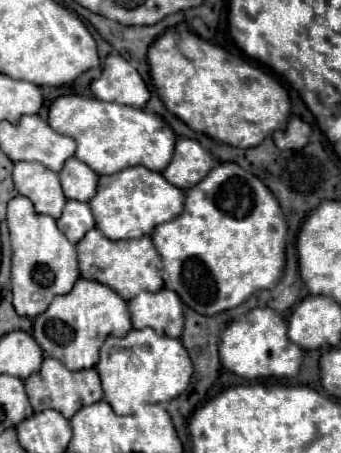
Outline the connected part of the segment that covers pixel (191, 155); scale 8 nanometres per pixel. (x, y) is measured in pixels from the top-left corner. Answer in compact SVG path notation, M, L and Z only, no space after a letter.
M178 139L176 151L170 165L162 171L168 183L178 189L188 189L200 183L204 175L214 167L214 159L210 153L194 139Z

